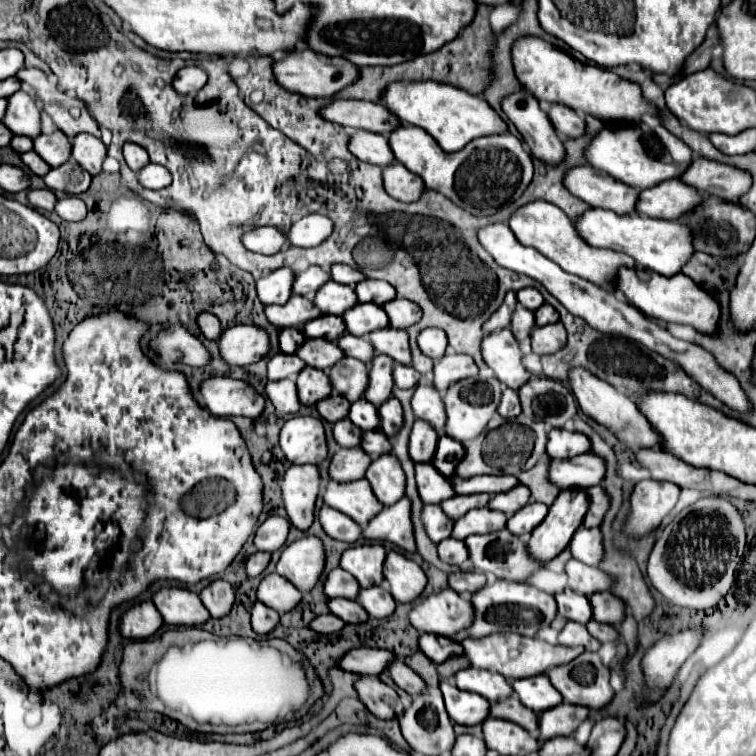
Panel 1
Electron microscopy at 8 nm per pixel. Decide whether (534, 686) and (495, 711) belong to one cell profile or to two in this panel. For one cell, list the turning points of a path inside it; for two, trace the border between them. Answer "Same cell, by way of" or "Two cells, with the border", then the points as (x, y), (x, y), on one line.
Two cells, with the border (514, 692), (517, 694), (519, 701), (521, 701), (521, 703), (525, 707), (528, 707), (531, 711), (534, 711), (536, 714), (539, 715)

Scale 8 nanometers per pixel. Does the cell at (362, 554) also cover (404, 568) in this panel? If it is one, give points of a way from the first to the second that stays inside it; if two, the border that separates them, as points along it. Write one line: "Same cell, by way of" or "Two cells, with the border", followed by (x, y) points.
Two cells, with the border (385, 585), (382, 570), (388, 552)

